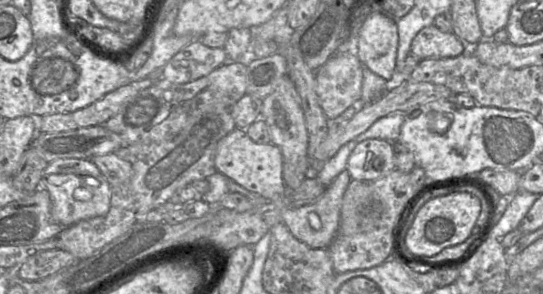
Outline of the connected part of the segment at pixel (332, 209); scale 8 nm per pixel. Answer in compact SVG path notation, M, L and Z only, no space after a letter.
M345 169L326 187L323 195L314 203L285 209L281 222L287 226L295 238L307 246L315 249L327 249L338 232L342 200L351 180L350 174Z

